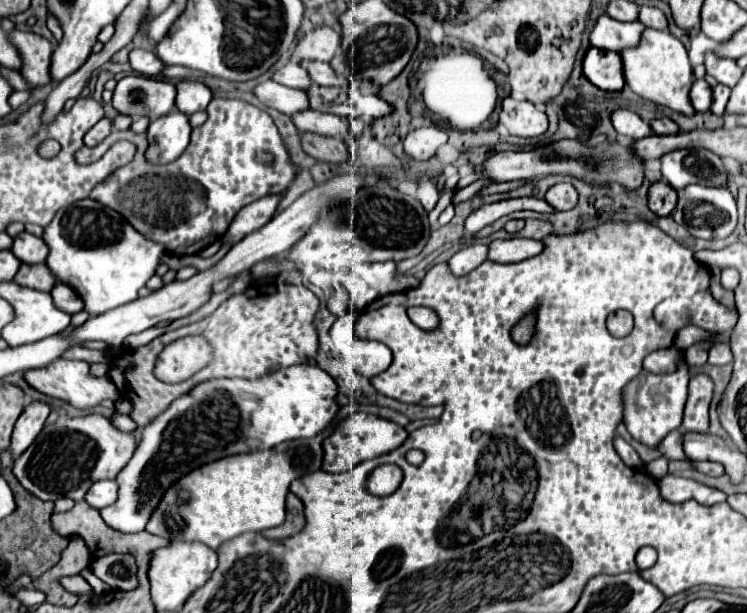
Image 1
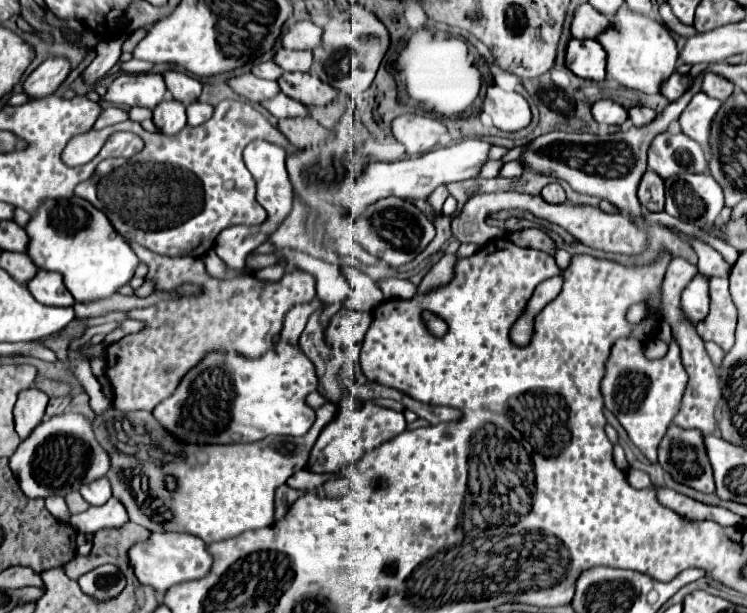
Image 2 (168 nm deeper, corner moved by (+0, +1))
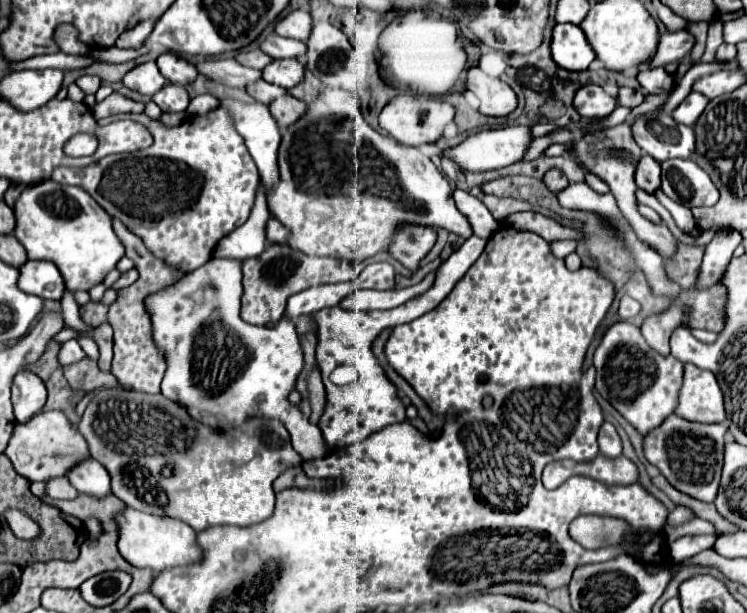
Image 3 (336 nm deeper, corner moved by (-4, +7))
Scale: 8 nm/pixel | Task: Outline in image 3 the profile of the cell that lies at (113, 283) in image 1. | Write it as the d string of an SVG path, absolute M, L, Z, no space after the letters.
M46 180L40 186L28 186L20 194L14 214L14 236L26 248L28 258L54 262L70 292L92 290L126 254L112 228L110 214L78 186L62 186L54 180Z

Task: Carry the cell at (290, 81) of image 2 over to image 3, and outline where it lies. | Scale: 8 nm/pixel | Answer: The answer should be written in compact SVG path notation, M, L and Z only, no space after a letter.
M286 58L286 60L274 60L270 66L262 70L262 76L266 82L288 90L304 80L304 72L306 72L304 64L300 64L294 58Z

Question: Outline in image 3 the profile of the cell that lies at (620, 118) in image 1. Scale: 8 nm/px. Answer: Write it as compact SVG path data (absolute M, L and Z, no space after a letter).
M588 84L580 88L574 96L574 108L584 118L604 118L612 114L616 106L618 106L618 100L596 84Z

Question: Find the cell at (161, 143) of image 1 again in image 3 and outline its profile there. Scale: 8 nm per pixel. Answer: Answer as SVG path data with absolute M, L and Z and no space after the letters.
M166 84L152 96L152 100L162 108L162 112L184 112L190 102L188 92L184 90L184 86L178 84Z

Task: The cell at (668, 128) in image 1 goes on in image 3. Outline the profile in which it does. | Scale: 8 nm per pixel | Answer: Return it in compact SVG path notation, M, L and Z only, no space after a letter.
M620 88L618 92L618 104L626 106L626 108L636 108L644 102L644 94L632 90L632 88Z

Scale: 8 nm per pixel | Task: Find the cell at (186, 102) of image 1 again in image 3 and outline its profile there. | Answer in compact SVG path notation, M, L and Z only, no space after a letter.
M170 52L158 56L156 64L158 64L162 76L164 76L166 80L170 80L172 84L186 86L186 84L194 82L196 76L198 76L196 66L192 66L192 64L186 62L184 58L180 58L180 56L176 56L176 54L170 54Z

